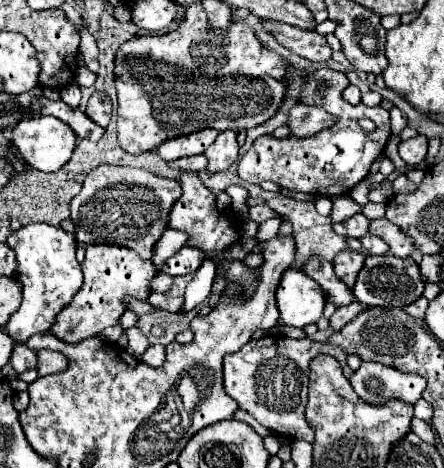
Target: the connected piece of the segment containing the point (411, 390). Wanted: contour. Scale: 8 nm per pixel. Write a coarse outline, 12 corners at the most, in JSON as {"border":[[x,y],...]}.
{"border":[[362,362],[350,384],[362,400],[414,404],[424,378]]}

